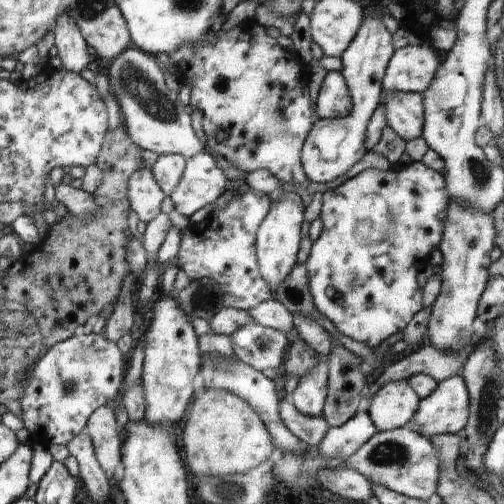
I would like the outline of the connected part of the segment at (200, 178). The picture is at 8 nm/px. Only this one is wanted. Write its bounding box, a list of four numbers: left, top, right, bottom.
[170,153,228,218]

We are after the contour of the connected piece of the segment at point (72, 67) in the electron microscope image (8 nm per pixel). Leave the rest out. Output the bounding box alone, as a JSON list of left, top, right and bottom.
[53,10,88,73]

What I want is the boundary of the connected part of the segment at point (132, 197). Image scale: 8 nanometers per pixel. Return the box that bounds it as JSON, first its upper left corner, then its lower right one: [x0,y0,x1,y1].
[128,167,167,224]

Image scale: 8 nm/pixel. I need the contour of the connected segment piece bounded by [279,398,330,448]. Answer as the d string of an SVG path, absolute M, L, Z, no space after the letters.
M289 398L279 402L279 414L286 428L308 447L316 448L330 429L323 417L301 414Z

